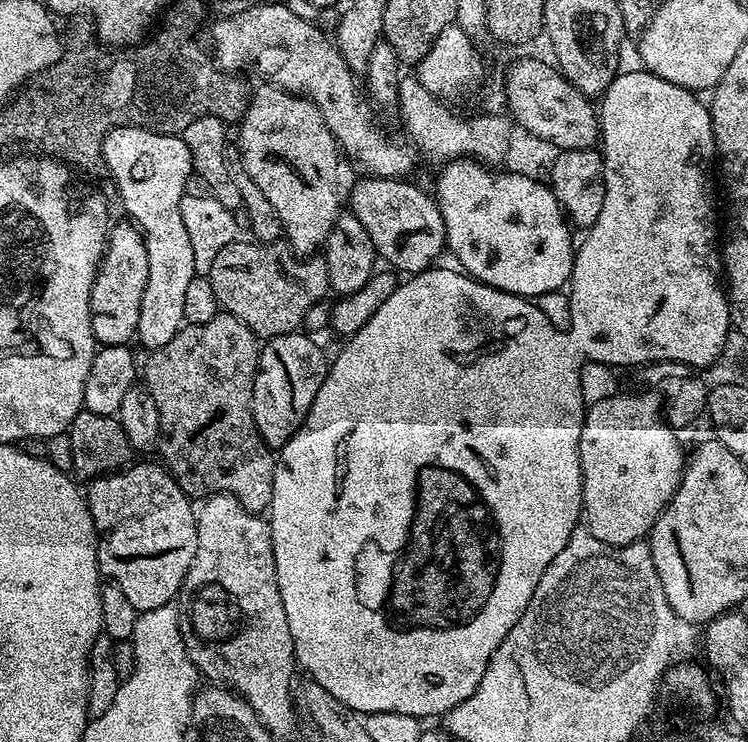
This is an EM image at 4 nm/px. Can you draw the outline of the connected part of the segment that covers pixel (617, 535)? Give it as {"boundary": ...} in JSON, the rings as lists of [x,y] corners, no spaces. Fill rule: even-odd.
{"boundary":[[[648,390],[642,392],[644,393],[641,396],[623,396],[623,394],[617,394],[591,405],[585,411],[584,425],[582,426],[582,434],[580,435],[580,473],[584,479],[582,520],[588,532],[594,534],[594,538],[598,538],[598,542],[611,544],[615,549],[620,548],[623,544],[634,544],[643,541],[651,533],[654,522],[659,518],[661,510],[672,501],[673,494],[678,490],[680,477],[684,474],[686,463],[685,453],[680,453],[680,444],[676,441],[677,433],[668,426],[665,417],[662,415],[662,400],[660,396]]]}

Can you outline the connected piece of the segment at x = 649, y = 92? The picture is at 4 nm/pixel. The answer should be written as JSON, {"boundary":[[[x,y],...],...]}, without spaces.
{"boundary":[[[639,70],[640,72],[624,72],[621,71],[612,81],[607,90],[602,93],[598,100],[598,140],[602,147],[602,155],[604,157],[604,181],[606,182],[606,198],[602,198],[602,211],[598,213],[598,222],[594,222],[594,226],[587,229],[583,233],[584,241],[579,241],[578,247],[574,252],[574,259],[572,261],[572,278],[570,287],[567,289],[567,296],[569,298],[570,306],[570,326],[567,333],[570,339],[574,342],[577,353],[585,361],[592,361],[594,363],[609,364],[616,370],[621,368],[628,368],[631,364],[640,364],[639,366],[647,366],[656,364],[660,361],[672,360],[674,363],[688,364],[689,367],[695,370],[703,370],[708,368],[720,355],[724,352],[724,343],[728,340],[728,332],[732,328],[732,311],[728,308],[728,294],[725,285],[722,283],[722,252],[718,247],[718,240],[716,244],[716,224],[708,215],[712,212],[712,192],[708,189],[708,167],[713,167],[714,161],[717,159],[716,155],[716,139],[714,138],[714,130],[712,129],[712,113],[709,105],[704,104],[699,100],[697,93],[691,88],[683,88],[674,82],[666,82],[662,78],[658,78],[653,72],[647,70]]]}

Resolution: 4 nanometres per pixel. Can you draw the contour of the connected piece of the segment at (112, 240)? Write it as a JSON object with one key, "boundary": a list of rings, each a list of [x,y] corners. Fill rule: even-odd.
{"boundary":[[[131,222],[111,225],[104,258],[96,270],[96,281],[90,294],[90,326],[97,345],[128,344],[136,335],[138,310],[142,310],[142,294],[146,290],[148,259],[144,234]]]}

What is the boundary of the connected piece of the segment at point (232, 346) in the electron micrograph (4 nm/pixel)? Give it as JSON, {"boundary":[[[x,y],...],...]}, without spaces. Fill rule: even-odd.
{"boundary":[[[221,310],[214,318],[210,318],[210,322],[202,322],[201,324],[185,323],[184,327],[178,330],[178,334],[174,334],[174,338],[170,338],[170,342],[166,342],[166,346],[155,349],[149,355],[152,357],[149,358],[148,365],[145,368],[143,365],[142,368],[143,383],[146,385],[148,393],[154,398],[154,406],[158,406],[158,418],[160,419],[158,453],[160,452],[161,456],[159,456],[159,459],[171,476],[176,479],[178,486],[182,491],[191,494],[193,497],[207,498],[213,494],[233,496],[238,498],[238,502],[243,508],[257,514],[263,513],[271,505],[272,491],[274,490],[274,474],[276,473],[278,463],[273,449],[269,448],[266,441],[261,438],[258,426],[254,422],[254,414],[252,413],[252,391],[254,390],[256,367],[260,361],[261,347],[261,341],[241,320]]]}

